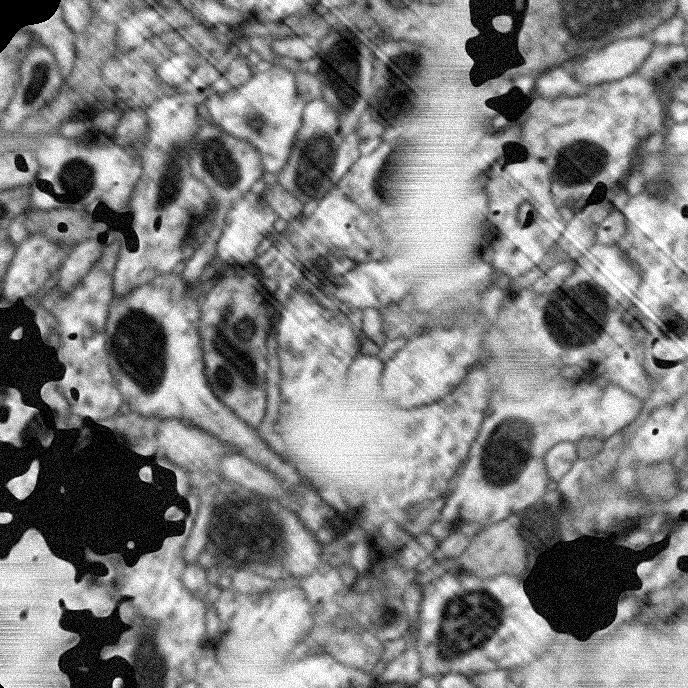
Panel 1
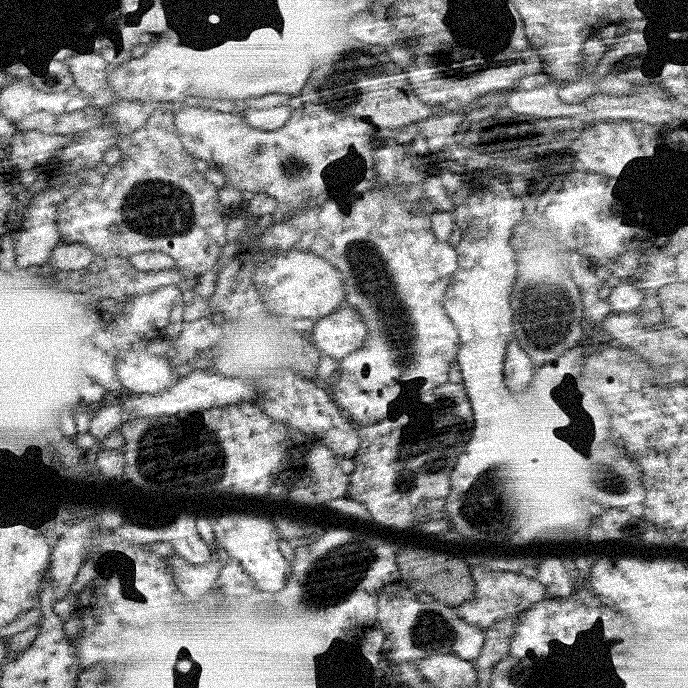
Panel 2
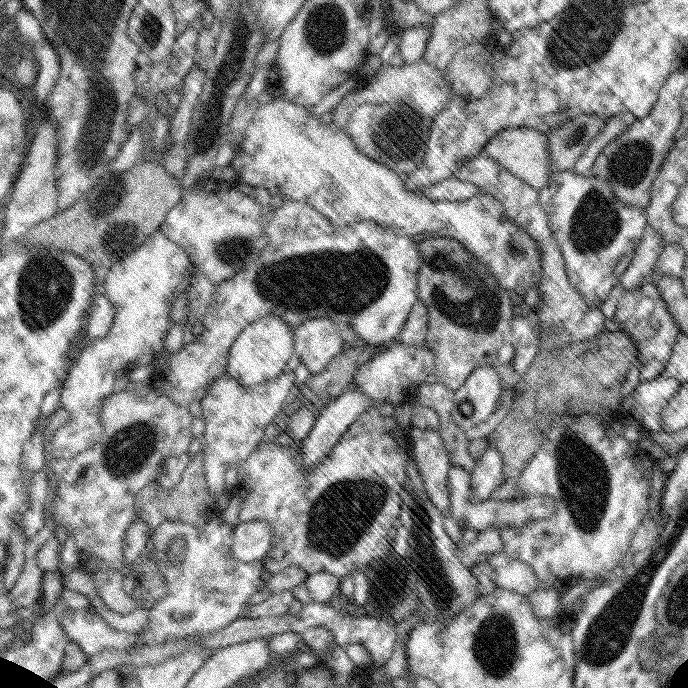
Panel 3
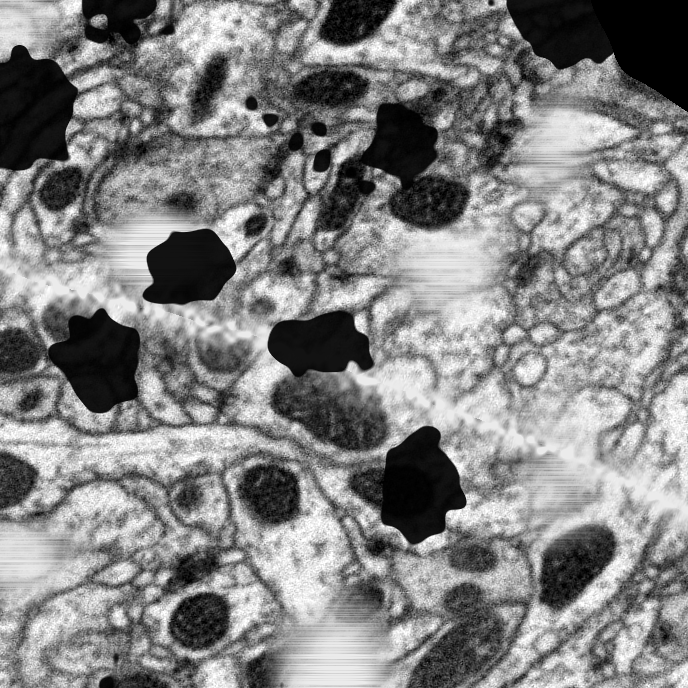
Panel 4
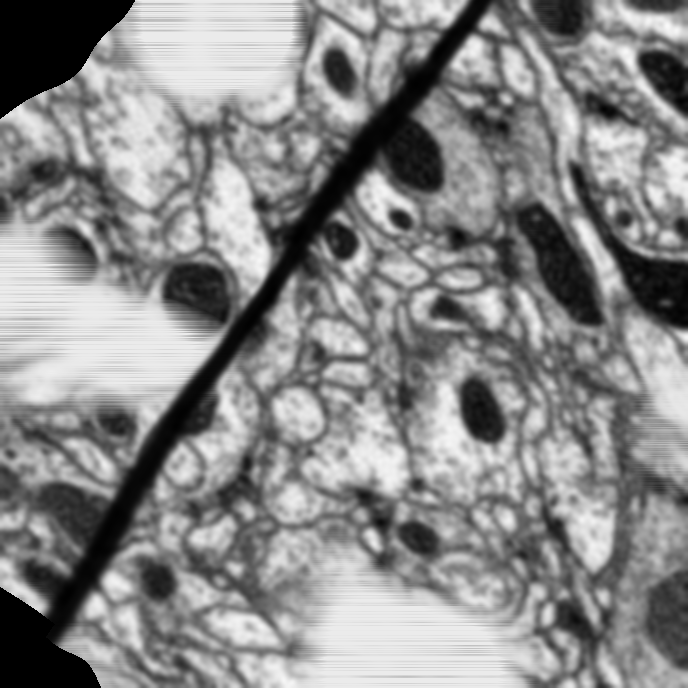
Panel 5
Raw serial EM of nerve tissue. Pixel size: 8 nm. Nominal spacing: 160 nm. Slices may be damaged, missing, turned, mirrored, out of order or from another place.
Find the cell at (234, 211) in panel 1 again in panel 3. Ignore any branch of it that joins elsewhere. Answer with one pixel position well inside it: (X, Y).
(475, 401)

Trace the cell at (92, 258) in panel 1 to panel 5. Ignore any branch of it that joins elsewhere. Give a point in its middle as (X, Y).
(358, 10)

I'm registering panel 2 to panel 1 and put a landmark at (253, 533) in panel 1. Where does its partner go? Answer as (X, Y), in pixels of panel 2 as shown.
(541, 291)

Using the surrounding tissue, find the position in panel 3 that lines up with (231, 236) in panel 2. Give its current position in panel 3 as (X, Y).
(187, 395)

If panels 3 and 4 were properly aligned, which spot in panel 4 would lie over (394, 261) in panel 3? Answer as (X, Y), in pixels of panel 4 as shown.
(271, 390)

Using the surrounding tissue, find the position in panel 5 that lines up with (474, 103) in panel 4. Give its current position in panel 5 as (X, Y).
(599, 431)

